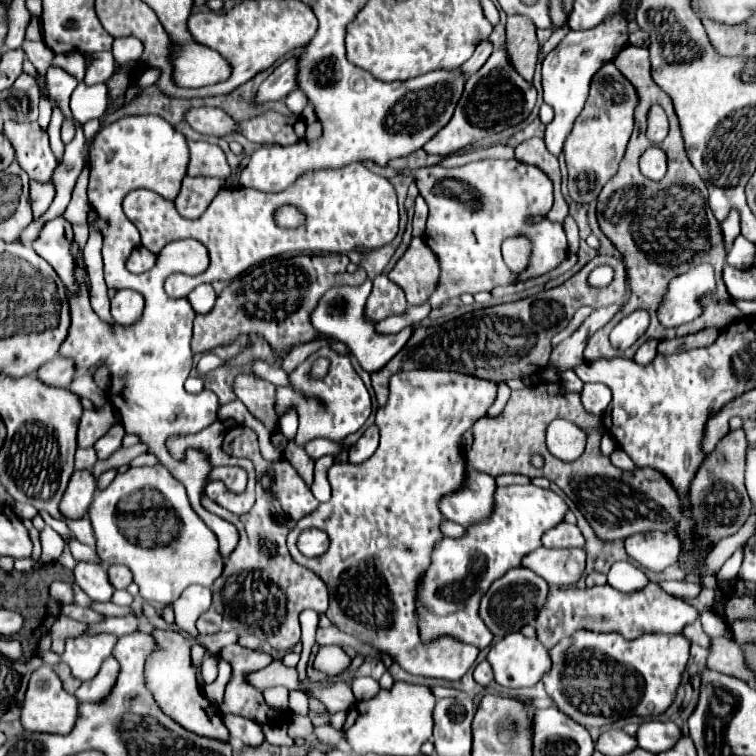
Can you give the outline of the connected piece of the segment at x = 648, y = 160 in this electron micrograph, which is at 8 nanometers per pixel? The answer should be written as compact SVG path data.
M649 147L639 159L639 167L647 179L661 179L665 175L665 169L667 169L665 153L657 147Z

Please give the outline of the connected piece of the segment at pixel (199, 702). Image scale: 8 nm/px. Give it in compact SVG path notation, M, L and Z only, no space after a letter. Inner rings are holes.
M229 621L222 622L220 631L212 635L199 635L196 639L183 639L179 633L173 631L151 631L151 637L155 641L153 653L147 657L145 663L145 687L149 687L153 699L157 699L157 707L165 711L175 723L181 723L187 731L193 731L195 735L205 735L209 739L225 739L229 741L229 731L223 725L223 715L215 703L211 703L205 693L199 689L195 681L195 673L191 667L191 646L202 645L210 654L217 654L223 647L238 642L239 635L229 629Z

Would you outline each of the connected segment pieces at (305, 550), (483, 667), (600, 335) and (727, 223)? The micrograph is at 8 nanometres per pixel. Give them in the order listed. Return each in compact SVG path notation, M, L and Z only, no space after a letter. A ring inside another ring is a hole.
M305 529L301 531L299 539L297 539L297 547L303 555L309 555L309 557L315 557L315 555L323 555L329 547L329 539L327 539L327 533L321 531L321 529Z
M481 661L481 663L475 667L473 677L475 677L475 681L477 681L479 685L485 685L485 687L487 687L487 685L493 681L493 671L491 671L491 665L489 665L487 661Z
M613 319L613 321L611 321L609 325L605 325L601 331L597 331L597 333L591 335L591 339L589 339L589 343L587 343L587 349L585 349L585 361L595 361L597 357L617 357L617 355L629 355L629 353L631 353L631 351L623 353L623 351L611 347L611 343L609 343L609 333L611 333L611 329L615 327L615 323L617 323L617 319Z
M732 209L727 216L727 219L721 223L724 244L727 251L733 245L735 238L740 234L740 217L736 209Z

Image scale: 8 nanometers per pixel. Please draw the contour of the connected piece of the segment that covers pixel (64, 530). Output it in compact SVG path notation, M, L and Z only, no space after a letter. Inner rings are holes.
M39 511L38 513L41 515L47 525L53 527L53 529L55 529L55 531L57 531L57 533L63 537L63 541L65 541L65 543L71 543L73 535L71 535L71 531L69 531L69 527L67 527L67 523L65 523L65 521L53 519L53 517L51 517L51 515L45 511Z

